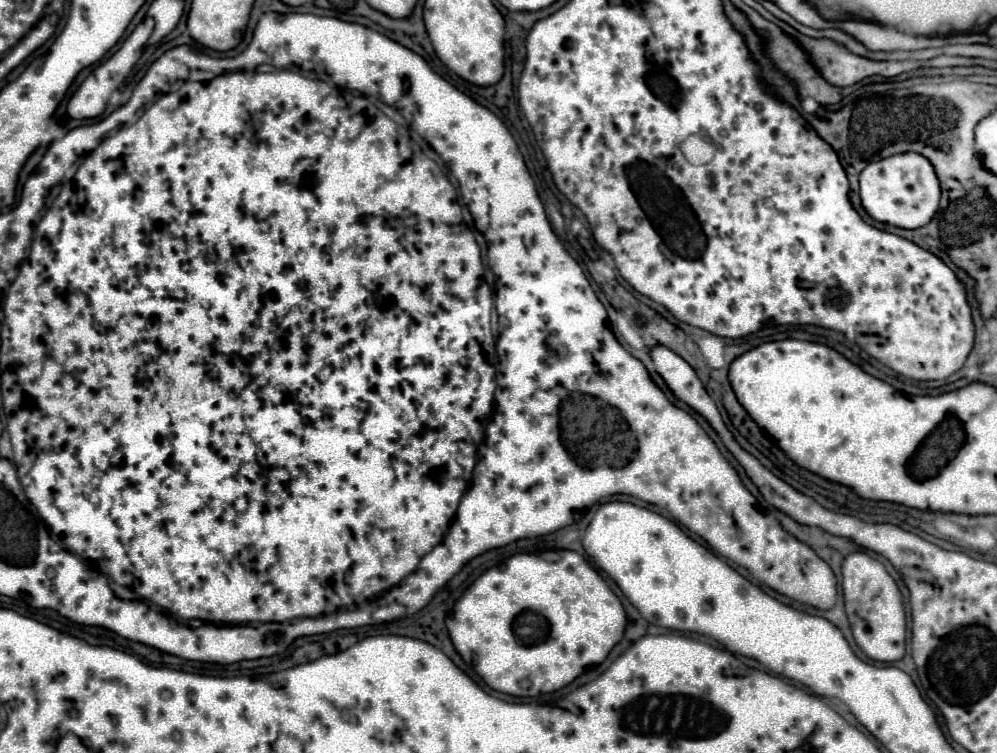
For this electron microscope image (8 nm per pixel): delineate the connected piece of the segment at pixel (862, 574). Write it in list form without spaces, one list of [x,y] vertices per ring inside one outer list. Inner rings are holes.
[[[852,552],[842,560],[842,590],[852,634],[862,652],[876,662],[896,662],[906,650],[906,616],[902,594],[884,564],[866,552]]]

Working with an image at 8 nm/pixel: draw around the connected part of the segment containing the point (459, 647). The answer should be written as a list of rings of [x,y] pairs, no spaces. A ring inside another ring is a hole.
[[[550,549],[516,554],[502,566],[484,572],[456,602],[446,626],[456,652],[492,690],[528,698],[556,692],[576,680],[588,666],[602,664],[624,636],[626,612],[584,556],[572,550]]]

